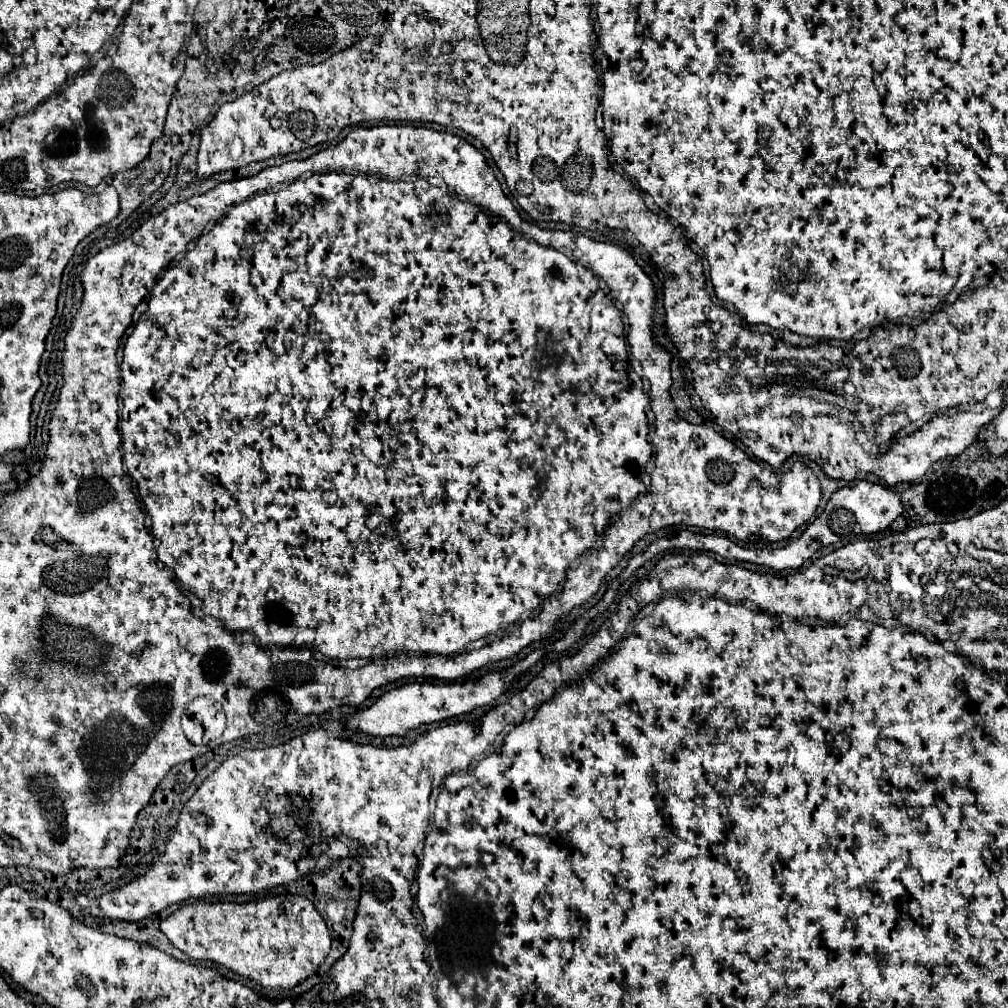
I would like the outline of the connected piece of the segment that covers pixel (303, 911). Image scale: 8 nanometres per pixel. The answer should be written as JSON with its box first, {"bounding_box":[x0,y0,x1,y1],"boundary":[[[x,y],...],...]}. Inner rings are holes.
{"bounding_box":[160,895,330,991],"boundary":[[[278,895],[278,897],[262,897],[252,903],[188,903],[178,911],[162,919],[160,931],[168,937],[170,945],[184,951],[192,959],[198,961],[214,961],[236,975],[258,983],[266,989],[290,991],[300,985],[304,979],[314,975],[320,963],[326,959],[330,951],[330,933],[326,929],[324,919],[316,911],[316,907],[298,895]]]}

